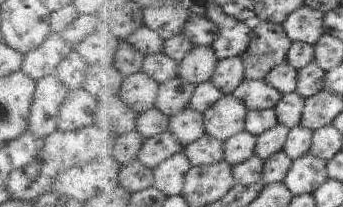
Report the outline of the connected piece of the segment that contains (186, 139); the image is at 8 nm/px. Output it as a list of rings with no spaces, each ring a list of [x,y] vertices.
[[[189,106],[179,114],[170,117],[169,131],[187,148],[208,134],[205,115]]]

